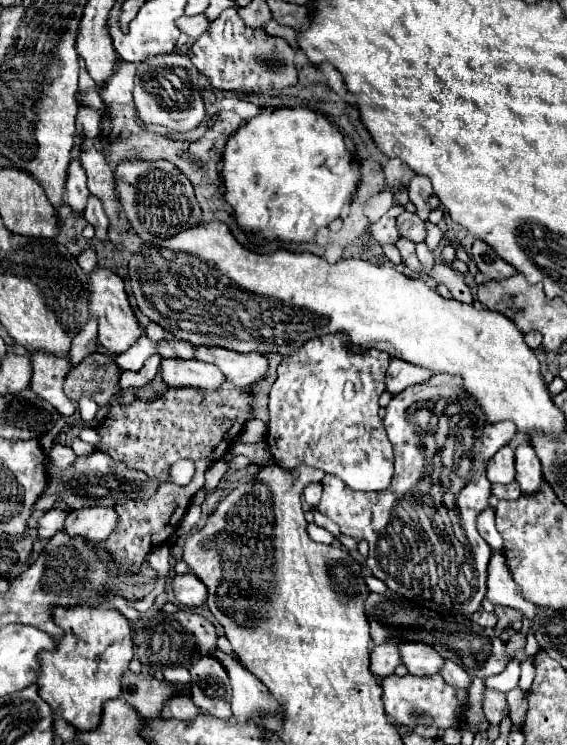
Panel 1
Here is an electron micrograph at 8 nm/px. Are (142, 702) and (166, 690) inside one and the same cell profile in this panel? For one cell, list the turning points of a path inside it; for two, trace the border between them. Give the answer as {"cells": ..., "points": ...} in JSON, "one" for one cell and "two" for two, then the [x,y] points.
{"cells":"one","points":[[154,691]]}

